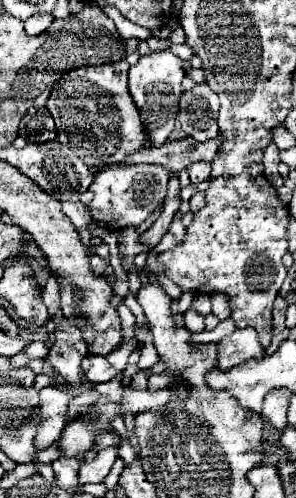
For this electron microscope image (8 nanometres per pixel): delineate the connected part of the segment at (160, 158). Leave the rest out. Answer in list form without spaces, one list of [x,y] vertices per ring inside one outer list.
[[[182,138],[182,140],[168,140],[162,148],[144,148],[138,150],[130,156],[126,156],[126,160],[122,160],[122,166],[132,166],[132,164],[160,164],[164,168],[168,168],[170,172],[178,172],[184,170],[186,166],[194,164],[194,162],[212,162],[214,156],[218,154],[218,144],[222,142],[222,138],[214,138],[208,140],[206,144],[198,144],[194,140]]]

